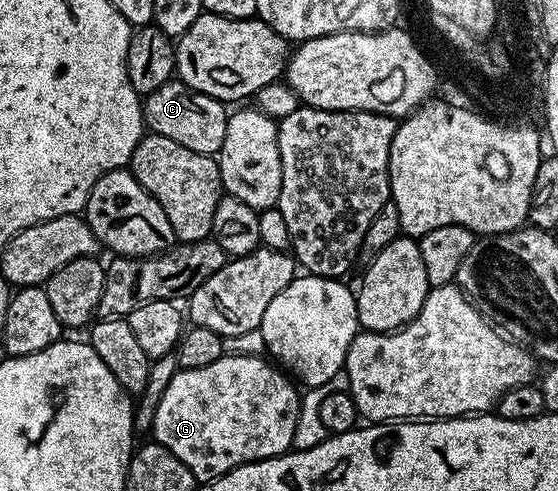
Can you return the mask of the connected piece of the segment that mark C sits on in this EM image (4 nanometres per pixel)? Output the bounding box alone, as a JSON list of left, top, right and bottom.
[143,81,227,156]

